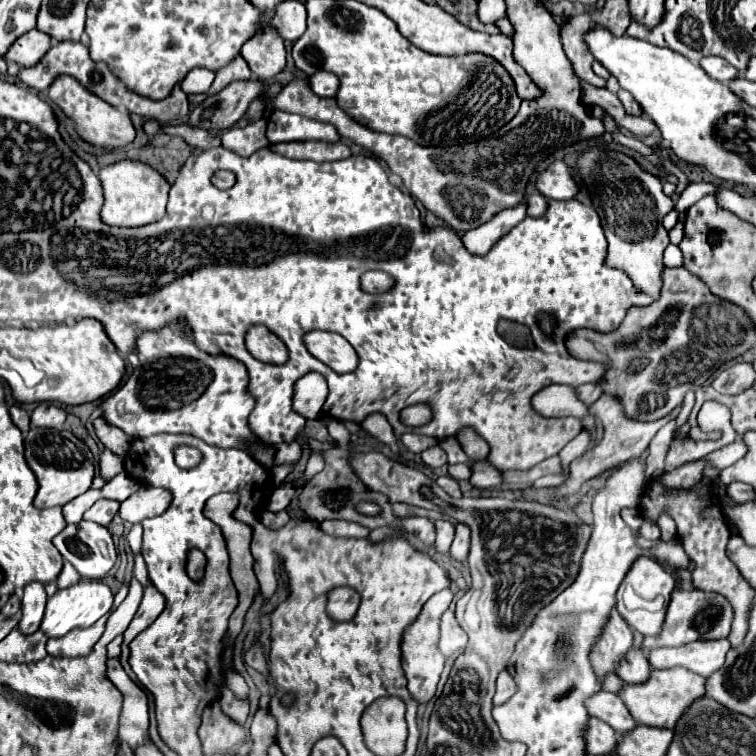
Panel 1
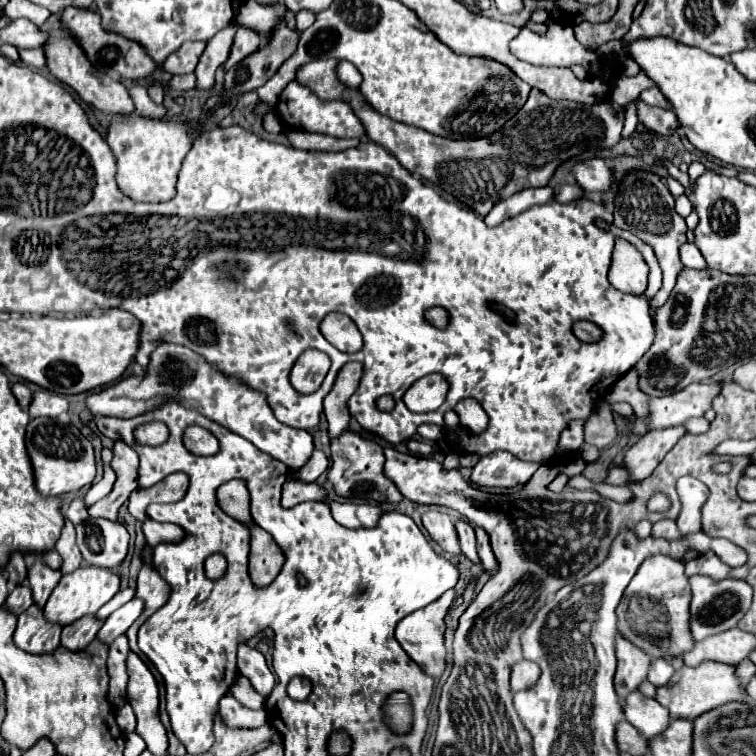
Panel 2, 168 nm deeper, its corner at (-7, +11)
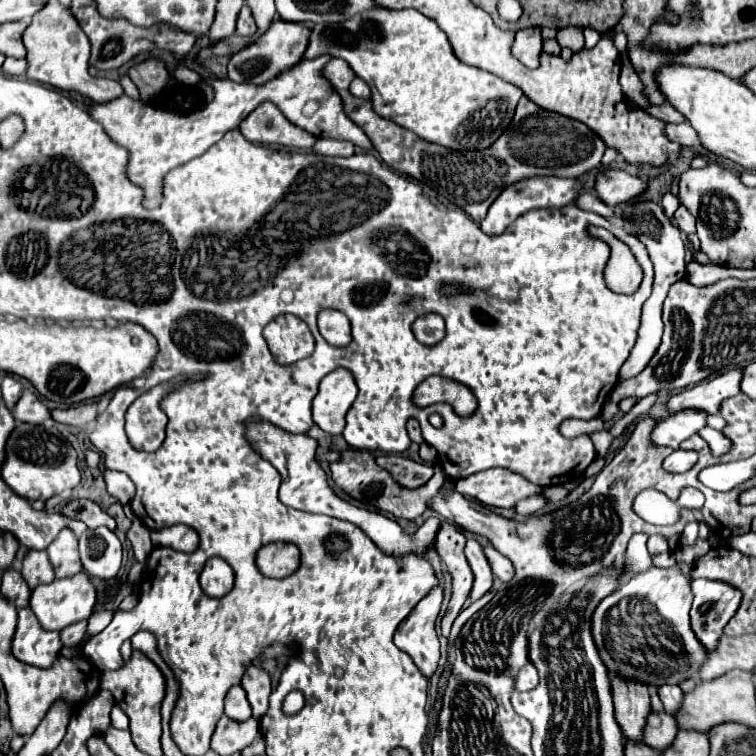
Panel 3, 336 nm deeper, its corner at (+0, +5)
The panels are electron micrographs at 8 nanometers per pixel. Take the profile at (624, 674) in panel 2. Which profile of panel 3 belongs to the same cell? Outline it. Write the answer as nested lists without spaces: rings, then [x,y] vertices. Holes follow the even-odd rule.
[[[613,677],[611,689],[613,689],[613,703],[615,703],[615,719],[625,739],[641,741],[645,719],[651,711],[647,685]]]

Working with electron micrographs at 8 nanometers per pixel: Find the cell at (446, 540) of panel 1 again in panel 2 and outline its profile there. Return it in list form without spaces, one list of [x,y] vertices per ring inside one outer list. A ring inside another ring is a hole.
[[[458,519],[454,525],[456,525],[456,533],[458,533],[458,541],[460,541],[462,555],[464,555],[466,559],[470,559],[472,563],[480,565],[478,555],[476,555],[476,543],[474,543],[476,537],[474,537],[474,529],[472,529],[472,525],[466,523],[466,521],[462,521],[462,519]]]

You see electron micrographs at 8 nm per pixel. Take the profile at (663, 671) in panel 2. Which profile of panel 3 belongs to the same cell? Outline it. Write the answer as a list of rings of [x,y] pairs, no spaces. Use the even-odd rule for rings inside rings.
[[[661,685],[657,689],[657,693],[659,693],[659,697],[665,705],[665,711],[669,715],[675,715],[677,709],[681,707],[681,703],[683,703],[683,691],[677,685]]]

